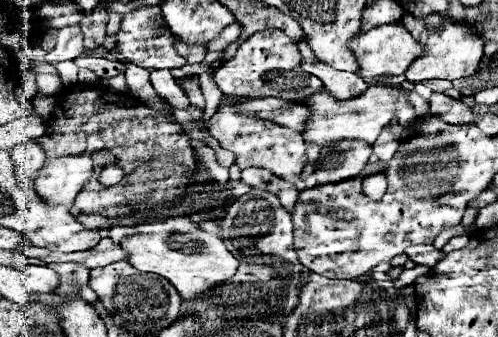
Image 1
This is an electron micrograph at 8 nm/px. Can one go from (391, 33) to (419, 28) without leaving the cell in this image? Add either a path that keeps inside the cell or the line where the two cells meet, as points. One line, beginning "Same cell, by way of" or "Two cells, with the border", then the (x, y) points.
Two cells, with the border (402, 22), (406, 30), (423, 46), (422, 55), (416, 58), (416, 61), (412, 62), (412, 65), (405, 71), (407, 80)

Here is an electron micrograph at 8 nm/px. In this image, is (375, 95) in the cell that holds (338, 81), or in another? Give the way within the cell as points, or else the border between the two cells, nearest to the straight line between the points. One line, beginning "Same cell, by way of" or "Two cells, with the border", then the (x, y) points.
Two cells, with the border (323, 87), (326, 87), (335, 99), (344, 101), (363, 94), (363, 91), (366, 91), (368, 86)

